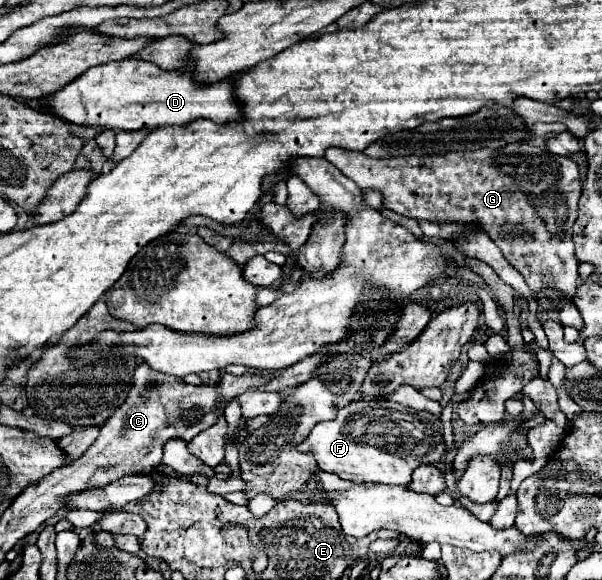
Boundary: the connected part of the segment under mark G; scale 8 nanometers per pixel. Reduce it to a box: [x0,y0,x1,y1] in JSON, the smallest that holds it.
[325,142,581,296]

